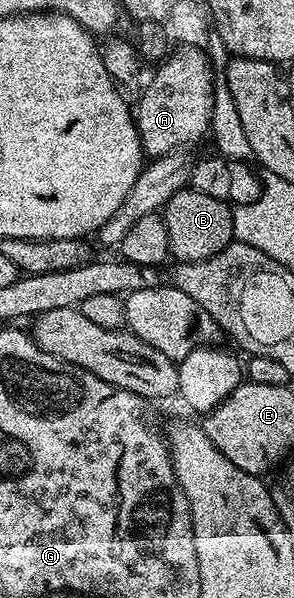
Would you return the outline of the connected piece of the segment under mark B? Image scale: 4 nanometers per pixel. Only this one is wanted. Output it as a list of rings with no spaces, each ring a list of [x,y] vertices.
[[[191,189],[176,191],[162,209],[164,224],[170,233],[171,258],[182,263],[206,261],[226,249],[226,245],[234,239],[232,213],[233,208],[218,197],[210,197],[207,193]]]

